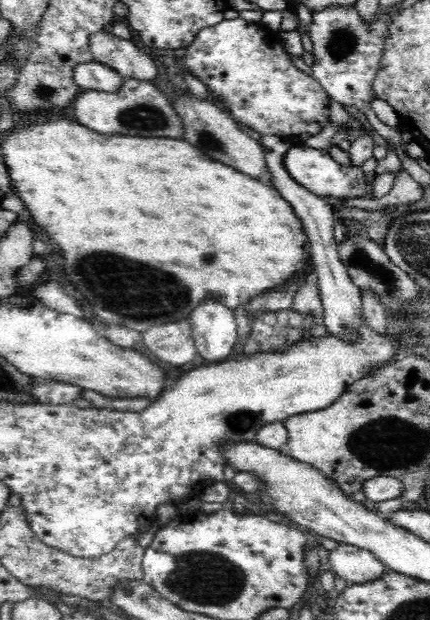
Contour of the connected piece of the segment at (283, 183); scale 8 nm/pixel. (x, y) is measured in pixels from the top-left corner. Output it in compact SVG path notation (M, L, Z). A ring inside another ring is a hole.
M263 135L258 140L264 148L266 170L271 183L280 192L280 195L292 204L295 214L301 219L305 235L309 239L312 250L312 271L317 276L318 291L324 307L323 331L350 344L359 339L359 328L362 326L362 296L360 288L351 282L346 266L341 262L338 253L338 244L334 241L334 208L326 202L324 197L313 194L307 187L300 185L289 175L283 164L284 155L293 147L292 139L278 135Z

